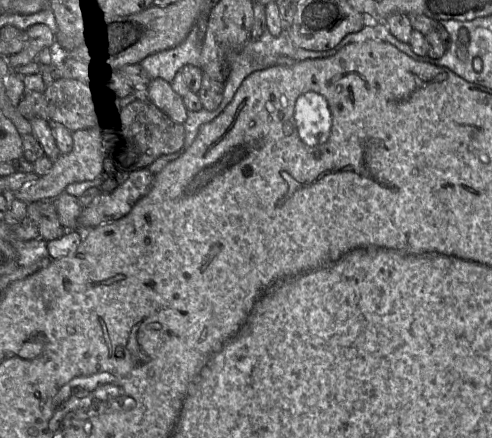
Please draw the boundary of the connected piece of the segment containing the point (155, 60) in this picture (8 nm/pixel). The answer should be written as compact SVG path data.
M195 24L186 39L178 46L149 55L140 64L150 80L162 78L171 83L176 73L185 65L200 67L204 37L203 30Z

